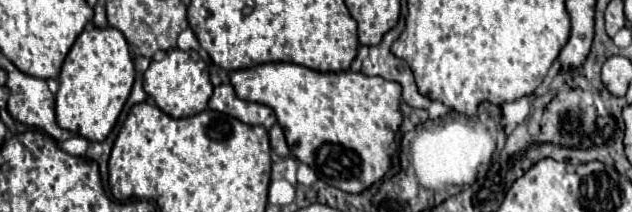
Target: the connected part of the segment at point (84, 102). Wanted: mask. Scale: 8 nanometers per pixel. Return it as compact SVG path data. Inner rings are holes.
M87 27L67 53L59 75L59 91L55 95L57 123L87 141L105 141L129 99L133 79L135 65L123 33L113 27Z

